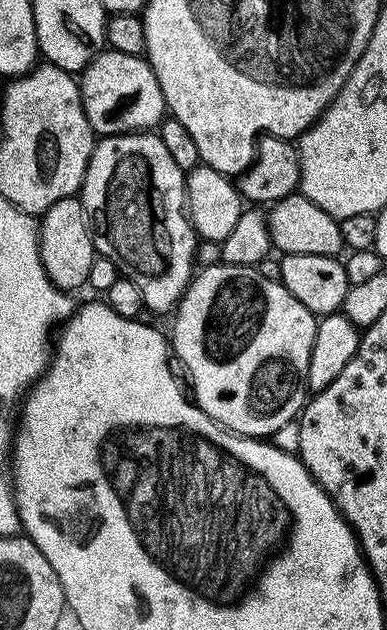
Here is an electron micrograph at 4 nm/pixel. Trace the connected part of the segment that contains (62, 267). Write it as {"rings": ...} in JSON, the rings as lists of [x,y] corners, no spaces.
{"rings":[[[72,197],[58,202],[42,218],[40,224],[40,257],[48,277],[62,292],[76,294],[80,287],[88,284],[91,268],[96,259],[95,245],[86,240],[91,234],[83,203]]]}

